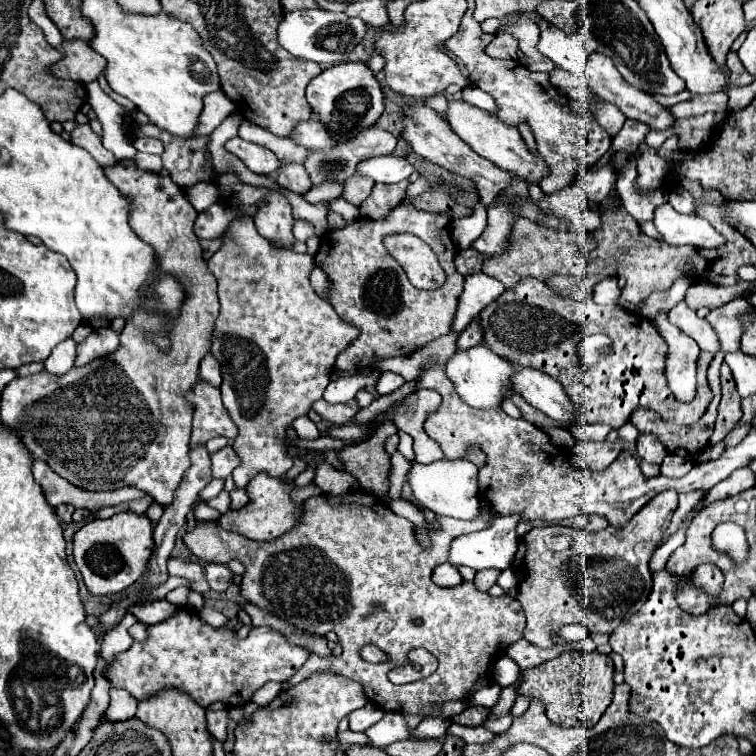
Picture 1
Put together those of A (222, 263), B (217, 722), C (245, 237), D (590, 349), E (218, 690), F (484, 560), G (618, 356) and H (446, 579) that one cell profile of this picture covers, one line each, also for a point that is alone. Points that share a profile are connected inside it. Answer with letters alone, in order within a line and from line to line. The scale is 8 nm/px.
A C
B
D
E
F
G
H

